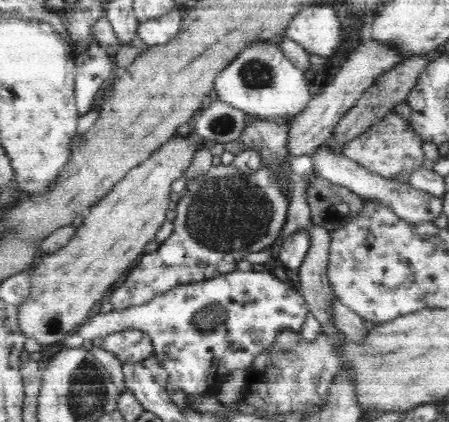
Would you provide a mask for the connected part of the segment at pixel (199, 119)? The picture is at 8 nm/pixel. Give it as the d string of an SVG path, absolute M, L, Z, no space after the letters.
M223 101L207 102L194 117L194 136L202 138L212 147L214 143L227 143L241 139L242 131L253 121L273 121L276 125L293 125L297 115L283 115L283 117L258 117L249 112L241 111Z

